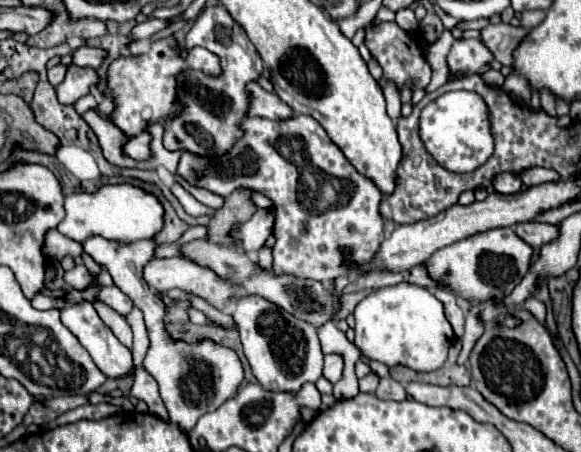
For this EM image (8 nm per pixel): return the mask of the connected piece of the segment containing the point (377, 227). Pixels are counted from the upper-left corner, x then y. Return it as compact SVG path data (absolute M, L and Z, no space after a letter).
M291 114L287 120L267 120L267 118L245 118L243 136L231 146L231 152L223 156L195 156L193 152L183 152L179 160L177 174L191 186L205 188L213 194L227 198L233 190L245 188L259 192L273 202L275 224L273 236L273 274L275 276L299 276L299 280L335 280L345 274L341 266L341 250L345 248L349 256L365 264L377 252L383 242L383 220L379 216L379 202L383 194L375 188L373 180L367 180L353 164L343 156L339 146L327 136L323 126L307 114Z

